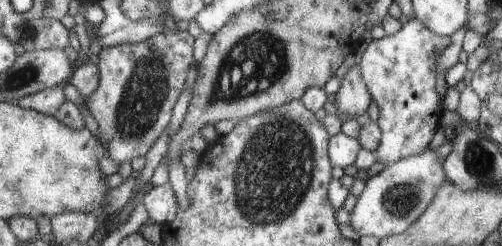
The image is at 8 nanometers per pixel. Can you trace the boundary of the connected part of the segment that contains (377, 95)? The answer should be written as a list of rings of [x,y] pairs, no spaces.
[[[415,17],[403,24],[397,33],[368,41],[358,66],[363,83],[366,83],[370,96],[379,109],[376,122],[380,129],[380,140],[373,151],[376,161],[387,166],[398,159],[414,156],[427,148],[427,143],[431,141],[431,135],[435,131],[437,119],[442,112],[437,93],[433,89],[435,87],[435,57],[443,51],[443,47],[448,45],[449,36],[437,35]]]

